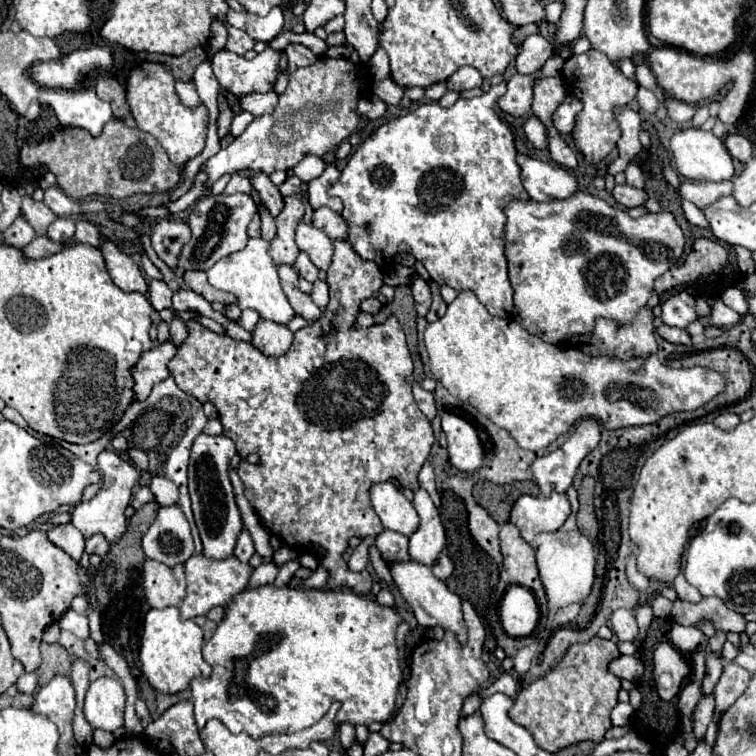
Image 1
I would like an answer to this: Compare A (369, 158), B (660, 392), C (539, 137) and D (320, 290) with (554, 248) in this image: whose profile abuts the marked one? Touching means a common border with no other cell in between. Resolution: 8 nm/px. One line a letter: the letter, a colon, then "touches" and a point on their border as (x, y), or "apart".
A: touches (505, 254)
B: touches (535, 335)
C: apart
D: apart

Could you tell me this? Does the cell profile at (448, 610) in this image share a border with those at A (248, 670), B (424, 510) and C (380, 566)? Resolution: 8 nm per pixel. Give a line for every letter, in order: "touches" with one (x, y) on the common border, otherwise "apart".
A: touches (415, 617)
B: touches (421, 563)
C: touches (390, 573)

